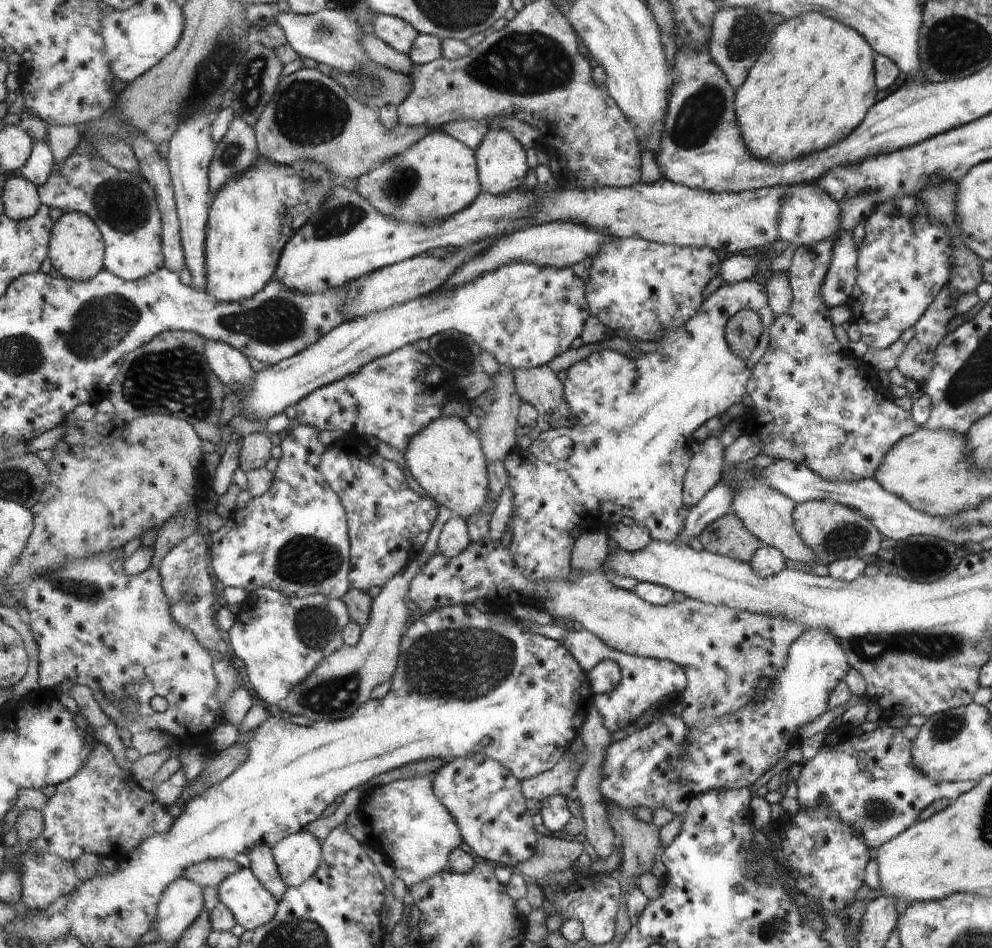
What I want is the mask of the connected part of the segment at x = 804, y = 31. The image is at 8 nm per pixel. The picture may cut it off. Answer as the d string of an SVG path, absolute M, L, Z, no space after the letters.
M808 12L804 16L796 16L796 18L782 22L774 30L774 34L768 37L768 42L764 50L761 51L760 58L753 64L745 83L738 88L737 99L734 100L735 113L740 121L746 144L754 154L761 157L762 160L772 162L772 164L774 162L788 164L788 162L804 160L806 156L825 151L826 148L833 147L834 144L841 143L842 140L852 135L864 122L865 116L873 108L872 104L876 102L876 94L878 94L876 85L876 50L869 44L869 41L857 29L850 28L850 25L824 16L821 12Z

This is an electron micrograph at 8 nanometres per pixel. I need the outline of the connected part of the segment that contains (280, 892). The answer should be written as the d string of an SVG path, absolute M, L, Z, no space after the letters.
M258 844L258 848L254 848L247 856L250 859L250 869L253 870L254 876L257 876L257 879L280 902L288 890L288 885L281 875L280 866L277 864L273 848L268 848L266 844Z

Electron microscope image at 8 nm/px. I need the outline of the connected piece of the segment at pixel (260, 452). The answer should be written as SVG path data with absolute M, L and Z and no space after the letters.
M254 432L243 437L240 447L239 467L247 473L249 470L264 468L271 459L272 443L268 434Z

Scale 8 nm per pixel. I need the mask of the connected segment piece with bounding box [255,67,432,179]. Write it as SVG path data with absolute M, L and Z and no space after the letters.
M303 67L279 80L270 102L265 106L255 124L255 139L257 151L264 156L264 159L286 166L290 166L298 160L314 160L318 164L324 164L335 176L356 179L370 170L374 170L383 161L404 152L406 148L416 144L431 130L428 126L404 126L400 123L392 128L383 126L378 112L370 109L368 105L360 103L357 97L347 96L346 90L330 75L322 73L319 68Z

